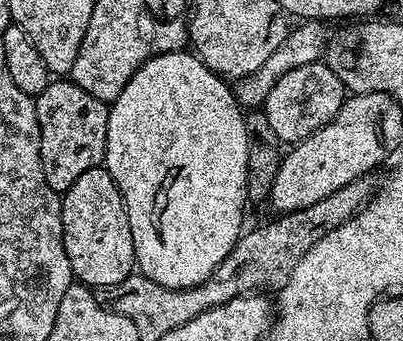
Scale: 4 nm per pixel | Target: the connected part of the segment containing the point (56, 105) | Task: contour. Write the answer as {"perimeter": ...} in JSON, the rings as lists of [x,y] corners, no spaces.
{"perimeter":[[[53,80],[40,94],[34,95],[39,121],[41,168],[49,188],[65,192],[89,168],[103,166],[107,157],[108,103],[97,100],[70,80]]]}

